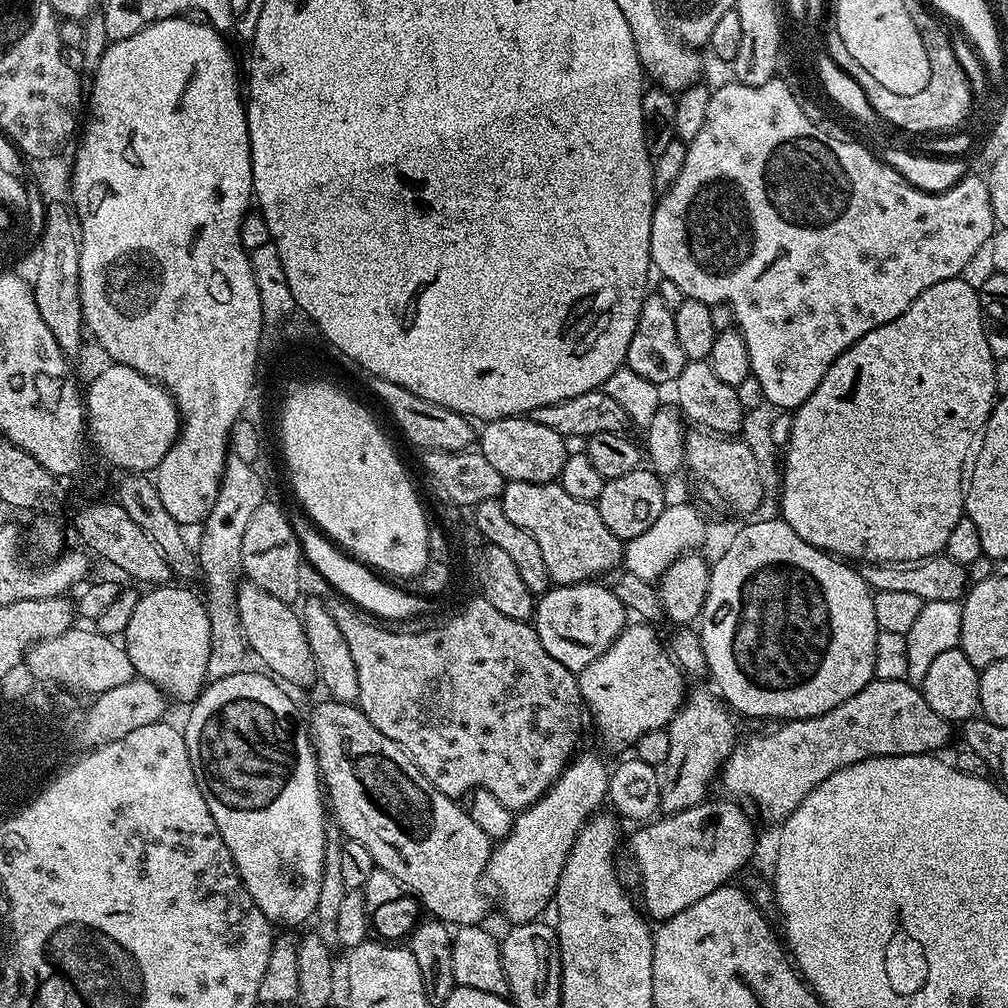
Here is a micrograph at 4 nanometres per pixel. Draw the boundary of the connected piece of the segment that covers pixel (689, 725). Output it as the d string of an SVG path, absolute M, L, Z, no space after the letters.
M694 687L667 724L670 754L662 766L660 781L660 812L671 814L705 803L708 787L719 777L724 763L738 743L733 713L711 687Z

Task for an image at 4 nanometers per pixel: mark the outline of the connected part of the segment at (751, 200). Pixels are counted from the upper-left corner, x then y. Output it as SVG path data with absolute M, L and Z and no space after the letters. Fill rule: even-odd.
M774 79L768 82L762 82L762 86L746 86L745 84L737 84L729 82L724 84L720 89L713 91L709 98L709 105L706 109L705 122L702 124L702 130L687 143L688 153L686 154L686 162L682 162L682 174L678 174L678 178L671 184L667 192L663 193L656 201L656 207L652 209L652 225L650 226L650 254L652 255L652 268L660 271L659 274L663 279L674 282L674 286L678 286L678 290L682 290L682 294L690 300L697 300L706 305L716 305L718 303L728 303L733 308L733 318L735 327L742 334L742 338L746 342L746 350L750 354L750 366L752 367L752 375L758 378L758 383L762 386L762 394L765 401L769 405L773 404L776 410L795 410L802 406L802 402L806 402L806 398L810 398L810 394L814 394L814 390L818 390L818 382L822 382L822 378L826 374L826 370L835 362L846 349L854 342L858 342L870 330L874 330L878 326L882 326L886 322L890 322L894 318L901 316L909 306L918 298L918 294L922 294L930 286L934 286L938 282L946 282L947 280L957 279L961 275L960 272L976 255L980 252L980 247L987 245L991 241L992 233L997 227L996 219L992 213L990 206L990 190L988 189L988 181L983 175L967 174L961 177L952 188L946 189L944 192L924 192L922 189L916 188L910 181L900 176L892 167L886 165L880 160L875 160L870 156L868 151L863 147L848 147L846 144L833 143L832 140L824 139L821 132L815 129L815 124L806 118L802 107L795 101L794 94L783 83L783 81Z

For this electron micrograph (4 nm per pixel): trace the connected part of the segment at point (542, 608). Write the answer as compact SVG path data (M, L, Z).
M600 582L552 586L534 604L534 627L546 654L575 673L590 666L618 638L626 627L624 616L623 602Z

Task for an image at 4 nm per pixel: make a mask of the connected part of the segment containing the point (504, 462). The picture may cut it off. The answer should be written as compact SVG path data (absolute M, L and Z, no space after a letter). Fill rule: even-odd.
M522 416L487 421L478 432L478 450L484 455L486 462L490 462L490 466L494 466L498 474L502 474L505 482L553 483L570 455L570 448L564 444L567 444L565 437Z

